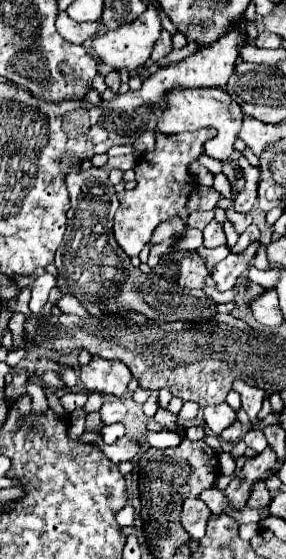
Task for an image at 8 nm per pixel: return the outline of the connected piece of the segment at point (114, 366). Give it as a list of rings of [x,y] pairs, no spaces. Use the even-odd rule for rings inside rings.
[[[92,357],[90,363],[80,369],[80,379],[88,391],[122,397],[128,391],[132,373],[122,361]]]

